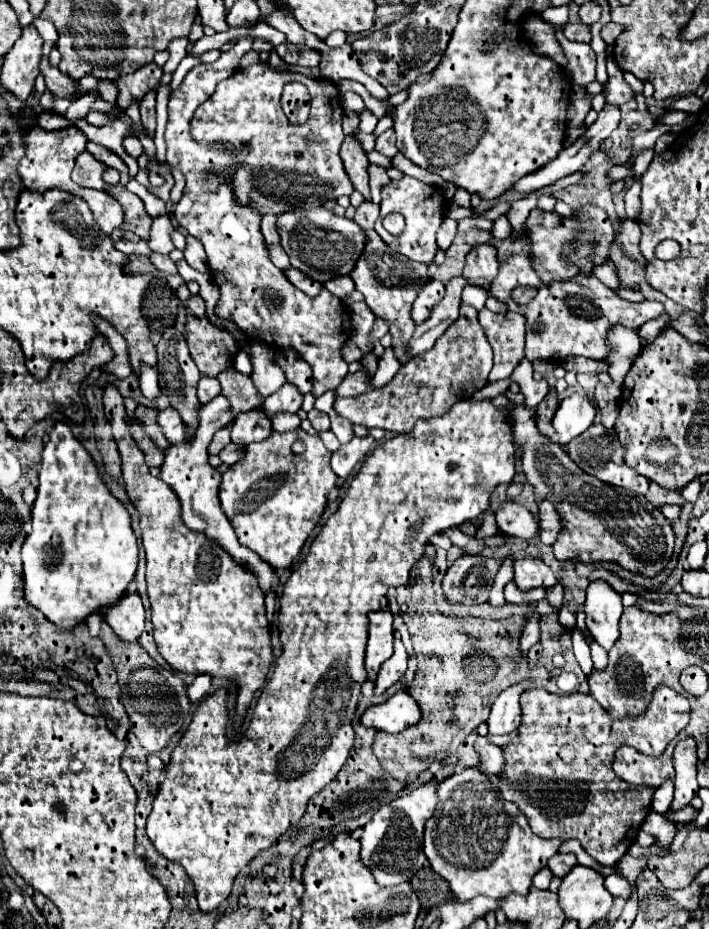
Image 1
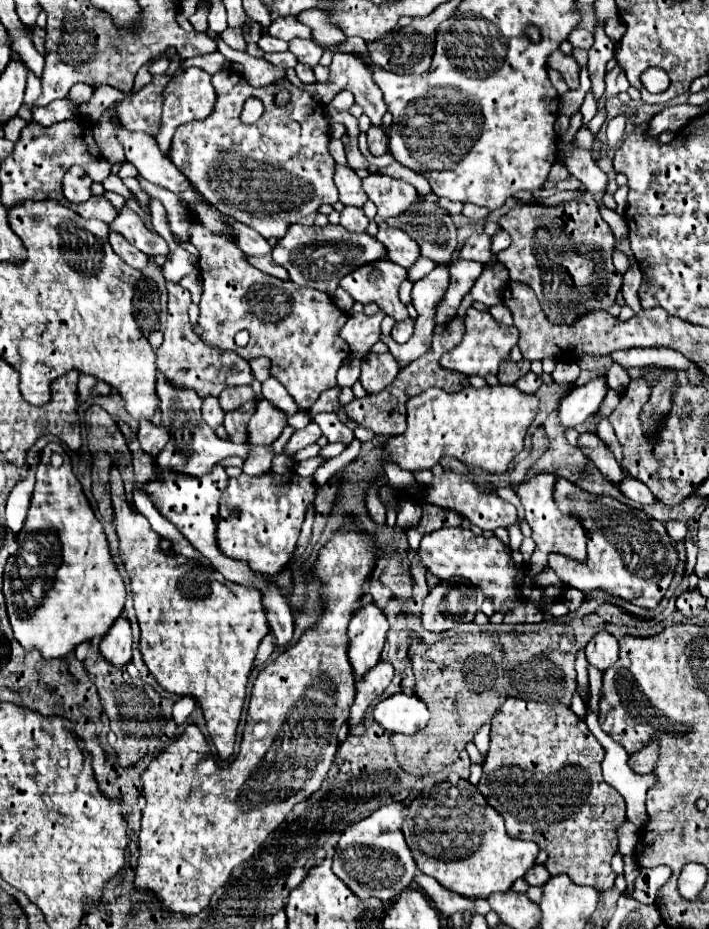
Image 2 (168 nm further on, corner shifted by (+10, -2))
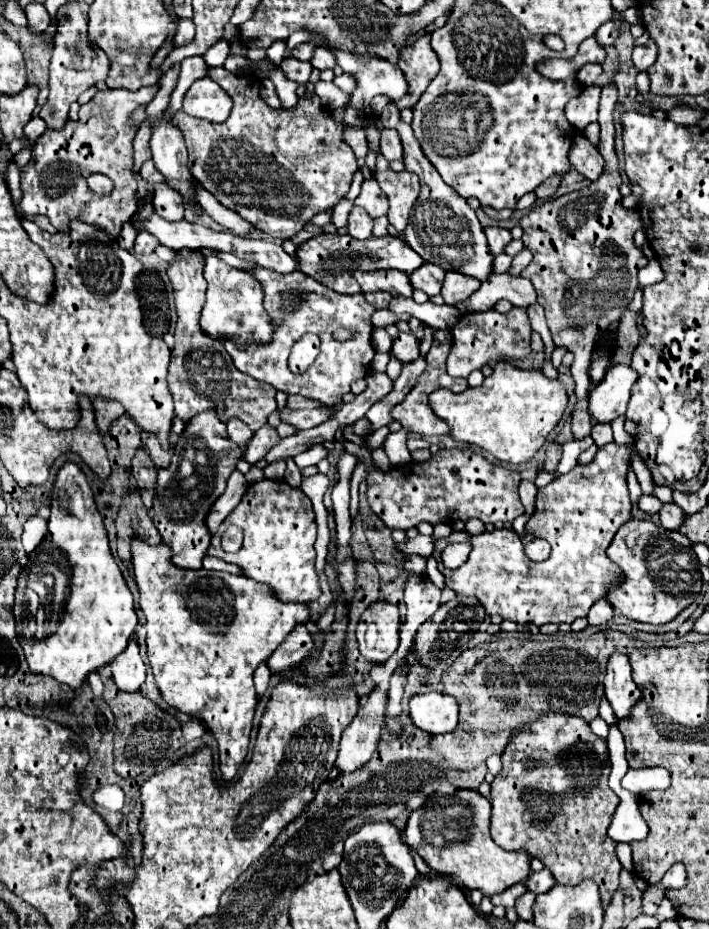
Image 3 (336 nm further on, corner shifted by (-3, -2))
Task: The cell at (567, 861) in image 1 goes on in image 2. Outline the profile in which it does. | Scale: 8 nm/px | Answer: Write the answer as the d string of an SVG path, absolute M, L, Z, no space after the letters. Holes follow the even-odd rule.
M542 865L532 867L532 869L524 875L524 881L526 881L528 885L536 885L536 887L542 887L548 879L550 879L550 875L548 875L548 871L546 871Z

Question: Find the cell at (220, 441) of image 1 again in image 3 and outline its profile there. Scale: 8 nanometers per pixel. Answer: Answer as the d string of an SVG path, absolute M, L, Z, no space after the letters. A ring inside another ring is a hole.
M207 409L205 413L197 413L197 417L193 417L193 421L187 421L185 431L181 433L181 437L175 445L175 455L171 459L171 465L165 469L159 469L157 489L155 489L157 497L153 499L151 515L153 515L153 523L159 529L163 541L173 549L171 561L177 567L201 569L201 559L207 553L209 539L211 539L203 521L205 521L205 515L207 515L209 507L213 505L213 501L225 491L225 483L227 483L229 475L235 471L237 459L239 459L239 447L237 447L237 443L233 443L227 437L225 423L219 421L219 417L217 417L217 413L213 413L213 409ZM189 475L199 477L201 483L197 483L195 487L191 487L187 491L183 487L183 483Z

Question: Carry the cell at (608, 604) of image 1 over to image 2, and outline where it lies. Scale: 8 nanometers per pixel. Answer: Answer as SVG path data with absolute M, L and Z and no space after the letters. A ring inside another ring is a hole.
M600 631L584 649L586 659L592 667L596 667L600 673L604 673L610 665L618 661L618 641L606 631Z

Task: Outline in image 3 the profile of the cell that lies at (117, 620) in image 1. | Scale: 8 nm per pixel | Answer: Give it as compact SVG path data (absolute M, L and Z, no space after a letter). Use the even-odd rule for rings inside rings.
M133 639L129 641L127 649L115 657L115 661L111 663L111 669L113 669L113 679L119 689L123 689L123 691L141 689L141 685L145 681L147 665L143 663L143 659L139 655L139 645Z

